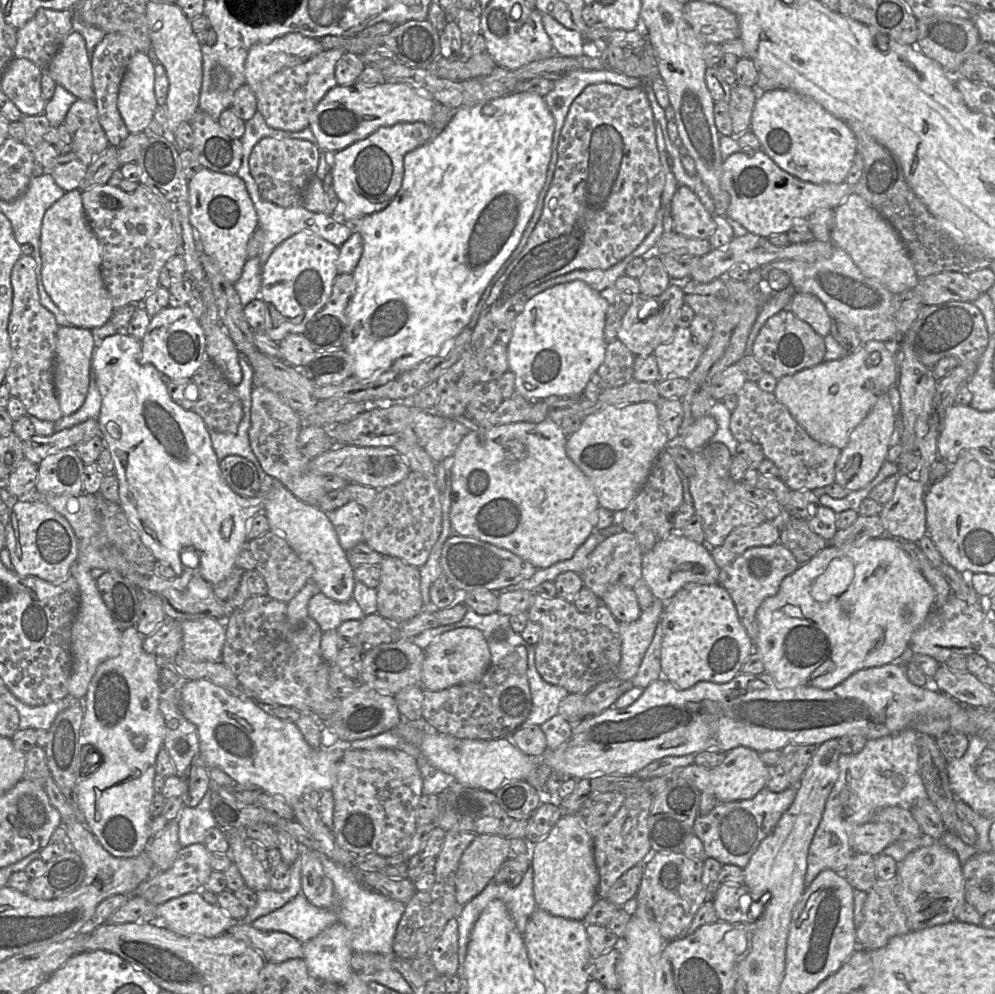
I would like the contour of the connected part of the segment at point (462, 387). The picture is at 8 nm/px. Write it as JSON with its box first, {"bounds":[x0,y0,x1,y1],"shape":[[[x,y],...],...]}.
{"bounds":[434,83,665,420],"shape":[[[611,83],[587,86],[570,106],[557,155],[556,170],[540,219],[522,252],[494,284],[460,359],[437,380],[439,399],[434,413],[439,416],[454,420],[465,417],[471,393],[477,384],[476,371],[499,341],[505,317],[520,296],[525,296],[549,279],[574,270],[605,270],[616,265],[644,241],[656,224],[665,174],[656,143],[655,118],[643,85],[632,89]]]}

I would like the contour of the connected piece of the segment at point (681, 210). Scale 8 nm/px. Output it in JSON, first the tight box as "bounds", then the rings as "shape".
{"bounds":[672,187,716,239],"shape":[[[679,187],[672,199],[673,231],[688,238],[709,239],[716,229],[714,215],[703,206],[698,196],[688,187]]]}

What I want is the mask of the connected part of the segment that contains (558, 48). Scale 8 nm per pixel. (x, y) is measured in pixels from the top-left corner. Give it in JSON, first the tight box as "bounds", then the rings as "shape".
{"bounds":[541,13,593,57],"shape":[[[541,13],[544,29],[551,39],[554,52],[566,57],[577,57],[585,53],[593,53],[588,49],[581,33],[568,29],[552,16]]]}

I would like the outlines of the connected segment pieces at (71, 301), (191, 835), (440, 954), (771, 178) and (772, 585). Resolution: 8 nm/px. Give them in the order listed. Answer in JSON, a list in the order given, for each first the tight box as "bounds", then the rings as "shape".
[{"bounds":[40,190,114,330],"shape":[[[81,190],[65,192],[45,212],[40,252],[45,291],[72,326],[91,330],[107,323],[114,308],[101,276],[102,247],[89,225]]]},{"bounds":[176,789,217,847],"shape":[[[210,789],[197,806],[184,806],[176,820],[179,824],[179,843],[181,847],[203,843],[210,830],[217,826],[211,811]]]},{"bounds":[430,919,458,977],"shape":[[[451,919],[439,940],[431,950],[430,958],[442,977],[457,974],[458,970],[458,924]]]},{"bounds":[721,150,853,238],"shape":[[[763,150],[753,156],[739,151],[724,160],[721,186],[730,196],[726,218],[764,238],[787,234],[795,219],[806,219],[820,208],[836,209],[853,193],[853,186],[845,181],[841,184],[802,181],[778,167]]]},{"bounds":[718,542,799,643],"shape":[[[777,542],[772,546],[749,548],[731,564],[720,569],[718,583],[730,594],[739,619],[753,643],[758,636],[756,614],[760,605],[778,592],[782,580],[798,569],[799,565],[792,552]]]}]

